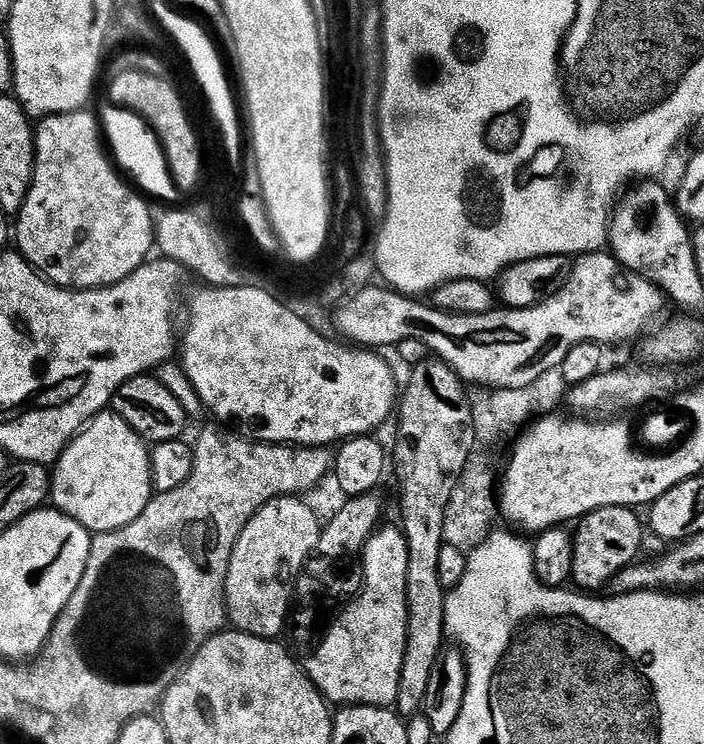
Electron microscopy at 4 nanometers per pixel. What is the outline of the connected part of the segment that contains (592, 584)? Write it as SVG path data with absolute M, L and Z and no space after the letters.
M606 506L588 513L579 521L580 528L574 536L574 549L570 560L570 576L575 587L596 594L613 583L625 568L637 563L640 547L644 544L646 524L635 516L632 508Z

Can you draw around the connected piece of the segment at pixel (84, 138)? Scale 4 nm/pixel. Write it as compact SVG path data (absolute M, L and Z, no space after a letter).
M88 110L63 112L57 116L45 116L39 121L38 127L34 132L36 142L36 169L32 172L32 185L28 191L26 202L18 213L18 219L20 221L14 224L14 244L20 255L33 268L37 269L41 276L45 276L53 284L61 284L64 288L104 288L108 284L117 284L118 282L122 282L122 278L134 274L134 270L141 268L154 252L154 215L152 216L151 210L148 209L147 202L149 203L149 201L118 171L117 165L113 163L109 153L106 151L106 144L102 139L101 125L98 123L97 117L95 120L90 113L91 111Z

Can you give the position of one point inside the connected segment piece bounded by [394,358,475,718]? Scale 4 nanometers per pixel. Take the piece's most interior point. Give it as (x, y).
(437, 435)

